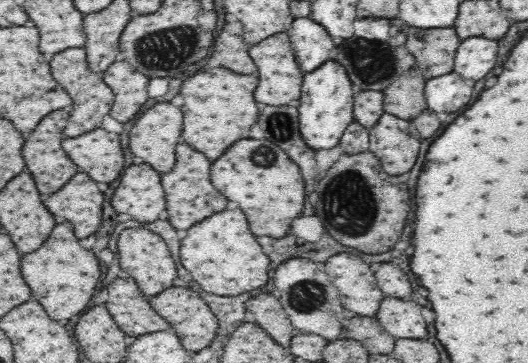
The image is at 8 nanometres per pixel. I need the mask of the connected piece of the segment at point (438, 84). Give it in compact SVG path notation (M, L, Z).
M455 72L427 79L424 86L426 104L435 112L457 112L471 102L473 84L473 80L465 80Z

